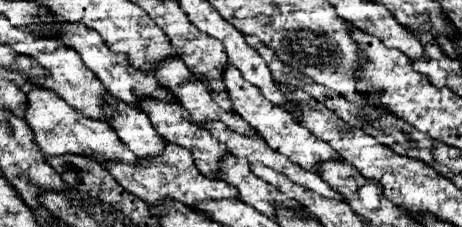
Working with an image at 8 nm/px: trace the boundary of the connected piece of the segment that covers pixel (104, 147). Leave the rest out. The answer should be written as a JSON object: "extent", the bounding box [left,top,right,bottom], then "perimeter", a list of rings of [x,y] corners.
{"extent":[20,82,138,166],"perimeter":[[[32,82],[20,84],[24,92],[28,92],[28,116],[26,122],[34,132],[34,140],[40,146],[40,150],[48,156],[60,156],[60,154],[76,154],[86,156],[90,160],[96,160],[102,166],[108,166],[112,162],[122,164],[138,164],[138,156],[134,152],[128,152],[128,148],[122,144],[122,140],[116,136],[114,128],[110,124],[88,120],[86,116],[80,116],[74,108],[68,108],[56,92],[46,88],[36,88]]]}

